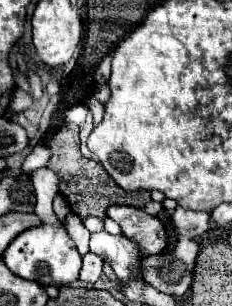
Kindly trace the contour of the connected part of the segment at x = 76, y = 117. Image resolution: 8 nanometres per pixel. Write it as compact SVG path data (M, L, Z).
M76 104L68 110L64 110L64 124L82 124L88 114L88 108L82 104Z

